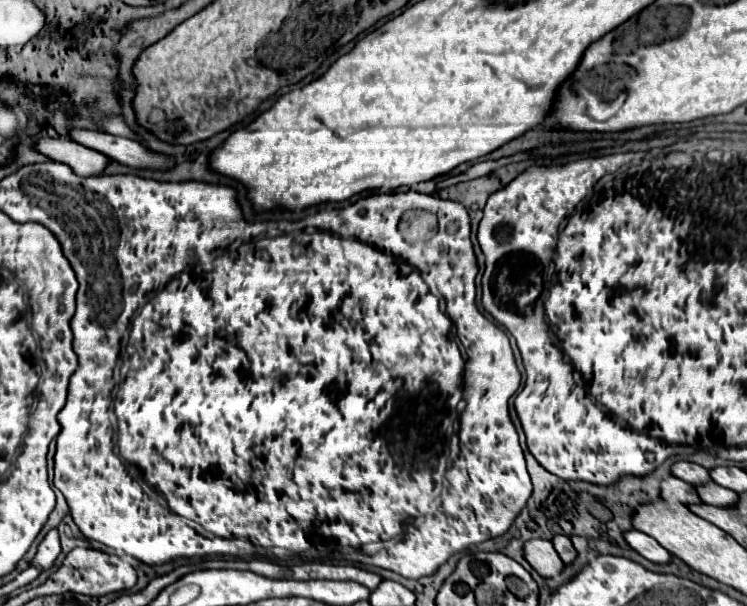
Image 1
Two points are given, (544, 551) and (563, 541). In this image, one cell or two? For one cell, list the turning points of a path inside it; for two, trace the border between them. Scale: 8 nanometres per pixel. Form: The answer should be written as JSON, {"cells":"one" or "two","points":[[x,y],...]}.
{"cells":"two","points":[[551,540],[552,544],[554,545],[554,548],[556,549],[556,552],[558,553],[558,556],[560,556],[562,562],[565,565]]}

